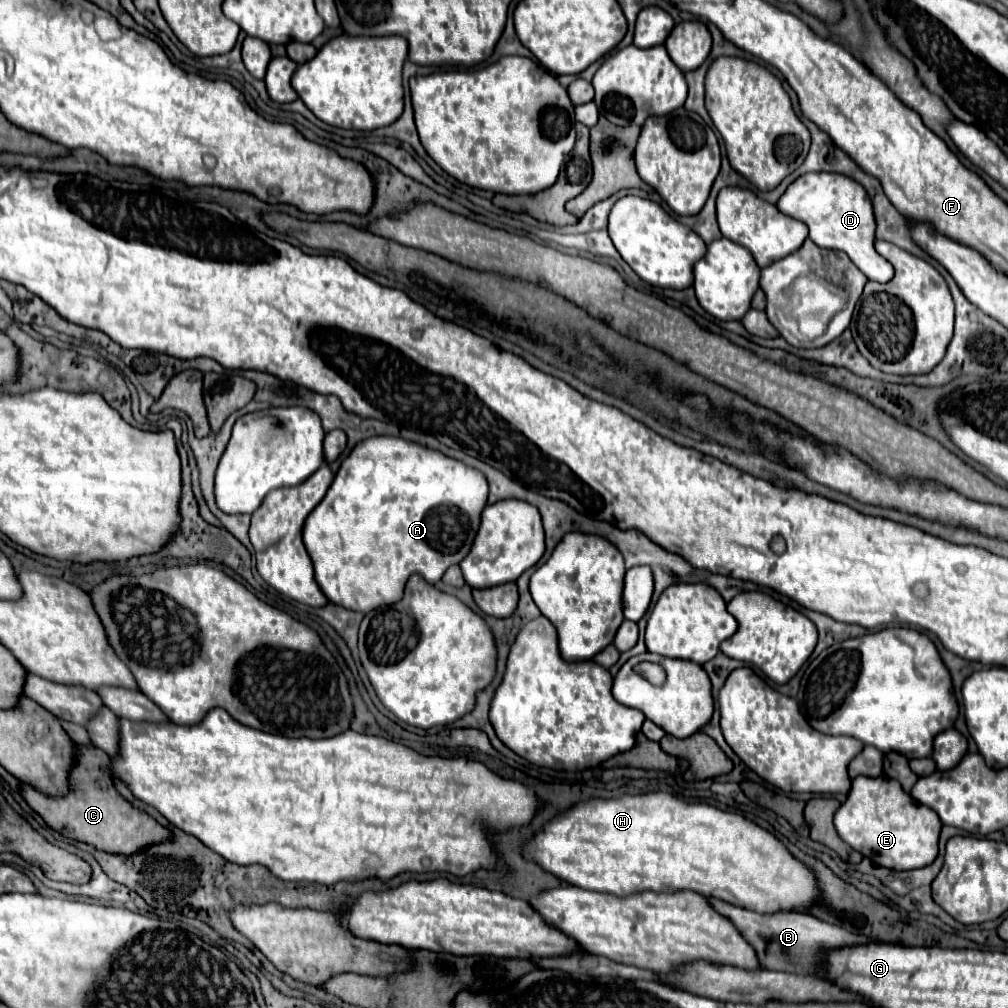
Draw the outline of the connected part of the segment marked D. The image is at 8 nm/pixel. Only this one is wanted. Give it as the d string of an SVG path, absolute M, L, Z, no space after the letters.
M804 173L788 185L786 193L778 201L778 209L806 223L810 229L810 239L818 247L844 251L870 281L888 283L892 279L894 271L890 263L874 249L876 221L872 199L854 179L840 173Z

